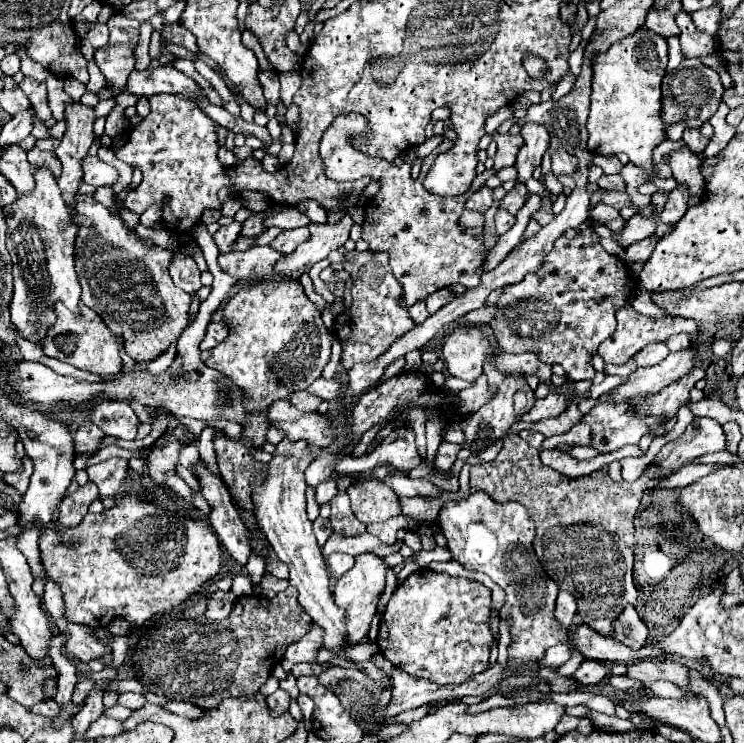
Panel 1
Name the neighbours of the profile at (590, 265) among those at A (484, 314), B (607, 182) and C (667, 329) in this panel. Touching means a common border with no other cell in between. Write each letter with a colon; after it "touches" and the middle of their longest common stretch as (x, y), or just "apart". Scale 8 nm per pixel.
A: touches (495, 314)
B: apart
C: touches (616, 326)

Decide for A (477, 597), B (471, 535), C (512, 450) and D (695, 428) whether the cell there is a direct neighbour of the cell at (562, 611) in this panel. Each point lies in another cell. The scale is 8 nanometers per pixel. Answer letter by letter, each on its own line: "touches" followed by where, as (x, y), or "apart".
A: apart
B: touches (553, 613)
C: touches (572, 595)
D: apart

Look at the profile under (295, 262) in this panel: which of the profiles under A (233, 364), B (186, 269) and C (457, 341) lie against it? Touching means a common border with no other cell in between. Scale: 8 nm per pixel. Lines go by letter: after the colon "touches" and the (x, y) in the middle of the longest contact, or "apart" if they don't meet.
A: touches (286, 275)
B: apart
C: apart

